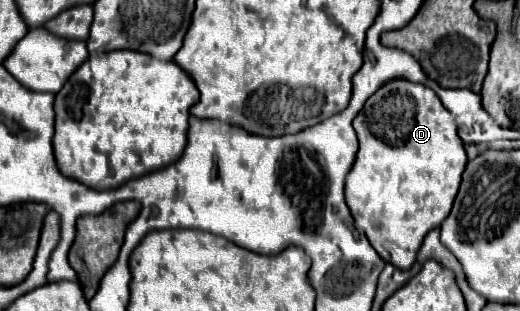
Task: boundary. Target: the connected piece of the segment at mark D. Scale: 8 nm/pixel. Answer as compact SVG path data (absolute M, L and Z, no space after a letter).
M391 80L381 86L355 116L353 128L359 138L359 152L345 178L345 202L355 226L367 234L375 252L387 264L393 264L399 270L409 270L427 232L437 228L451 212L467 164L463 142L435 92L423 84L411 84L405 80Z

